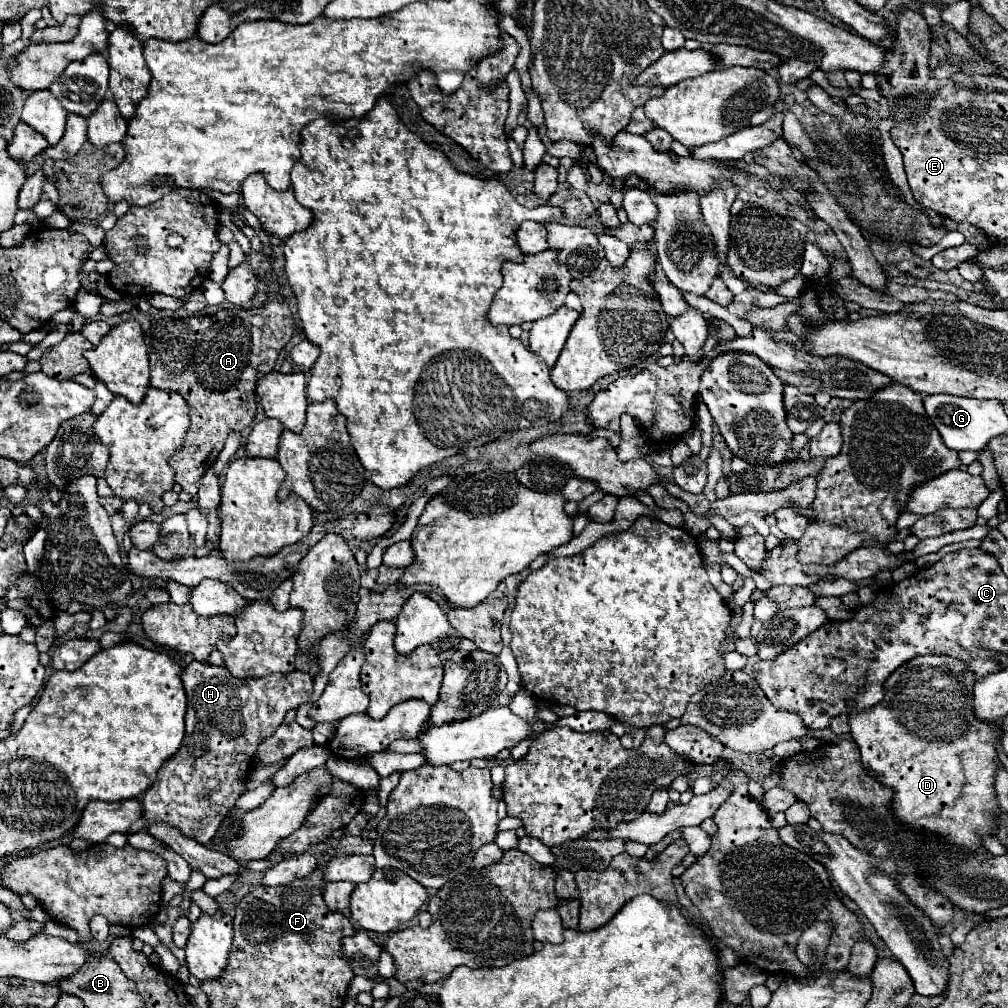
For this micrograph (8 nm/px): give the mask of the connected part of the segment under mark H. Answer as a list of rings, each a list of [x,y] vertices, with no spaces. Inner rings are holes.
[[[203,662],[185,666],[181,678],[187,692],[183,744],[173,758],[163,762],[153,786],[143,794],[143,818],[131,825],[129,833],[161,820],[177,826],[189,838],[207,844],[241,796],[257,744],[277,730],[289,710],[309,702],[313,678],[307,672],[293,670],[289,674],[239,680],[225,666]]]

